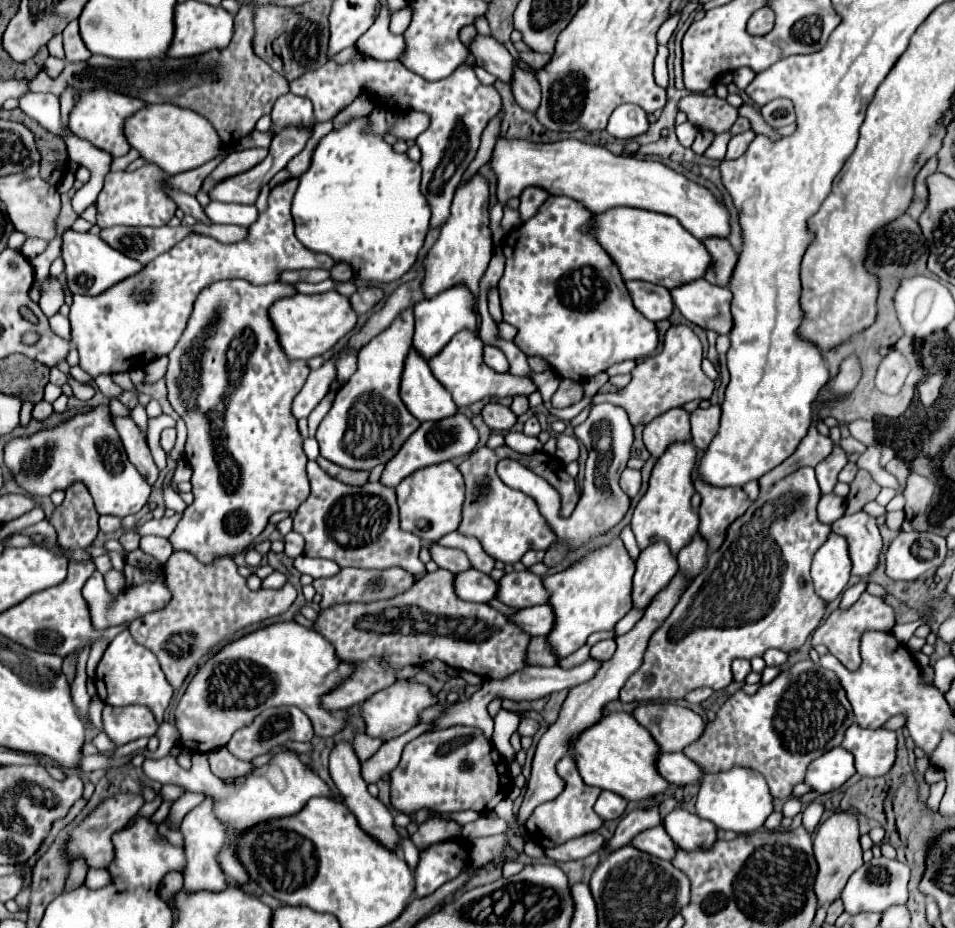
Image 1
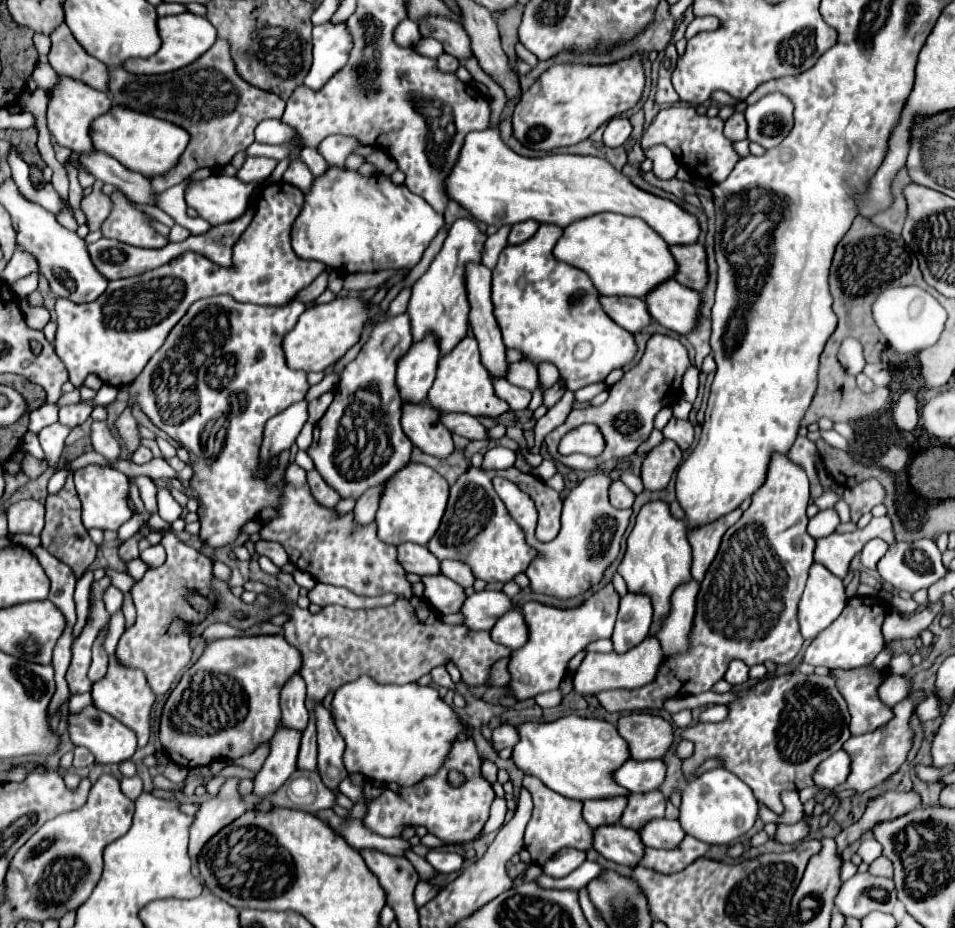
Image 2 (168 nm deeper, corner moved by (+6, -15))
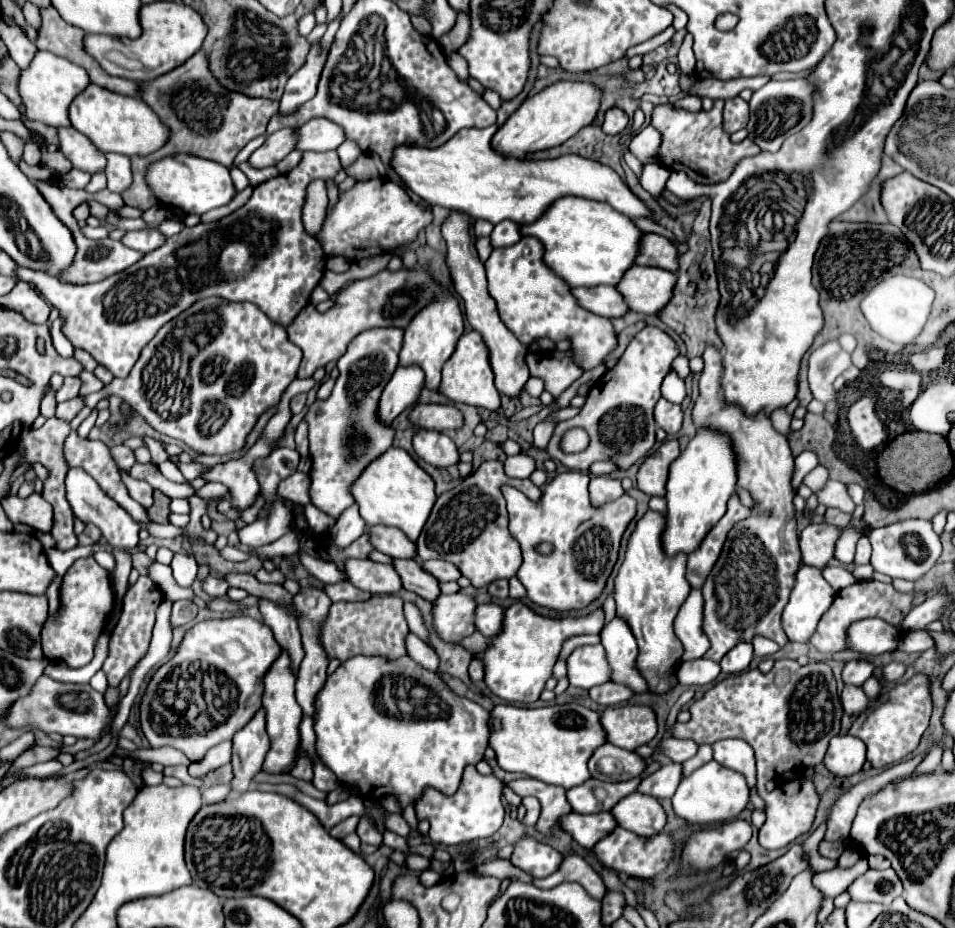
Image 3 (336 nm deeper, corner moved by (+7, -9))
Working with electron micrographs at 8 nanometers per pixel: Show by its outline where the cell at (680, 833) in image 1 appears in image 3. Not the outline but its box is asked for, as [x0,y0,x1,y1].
[612,793,666,837]

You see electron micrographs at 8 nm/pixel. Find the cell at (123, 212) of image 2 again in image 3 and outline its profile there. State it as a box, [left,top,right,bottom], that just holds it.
[122,229,166,253]

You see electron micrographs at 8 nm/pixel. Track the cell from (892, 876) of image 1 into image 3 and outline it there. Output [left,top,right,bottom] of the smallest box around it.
[846,869,902,907]

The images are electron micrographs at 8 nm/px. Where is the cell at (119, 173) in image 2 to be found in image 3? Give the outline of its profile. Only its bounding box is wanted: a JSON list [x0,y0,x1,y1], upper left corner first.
[58,129,106,175]

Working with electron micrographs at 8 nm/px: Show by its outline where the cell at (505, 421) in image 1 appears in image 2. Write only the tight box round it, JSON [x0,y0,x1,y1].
[441,413,487,439]

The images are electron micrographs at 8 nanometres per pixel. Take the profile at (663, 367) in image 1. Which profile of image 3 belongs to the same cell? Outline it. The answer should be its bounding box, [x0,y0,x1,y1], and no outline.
[546,325,680,473]

